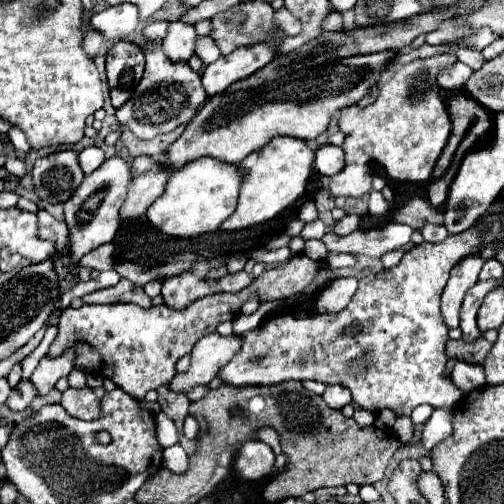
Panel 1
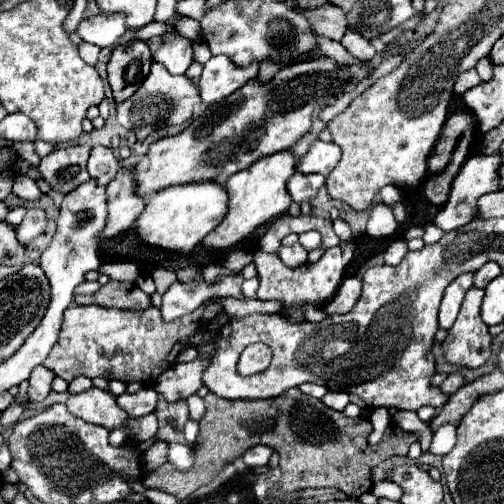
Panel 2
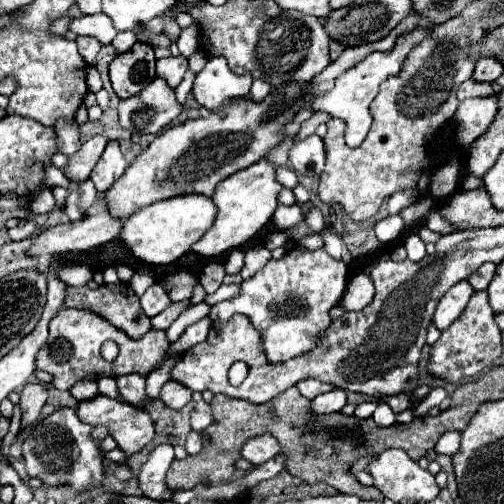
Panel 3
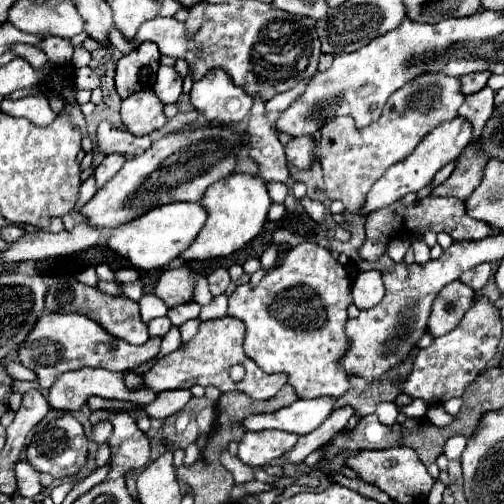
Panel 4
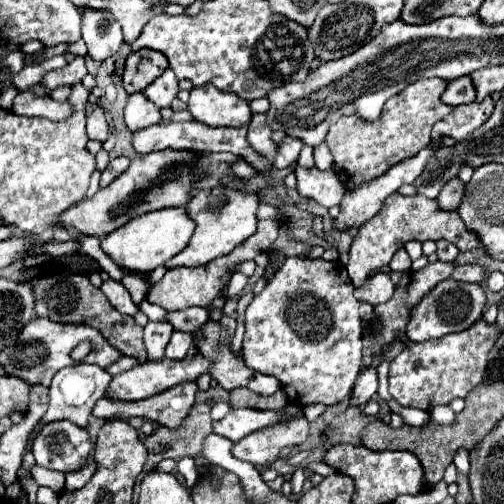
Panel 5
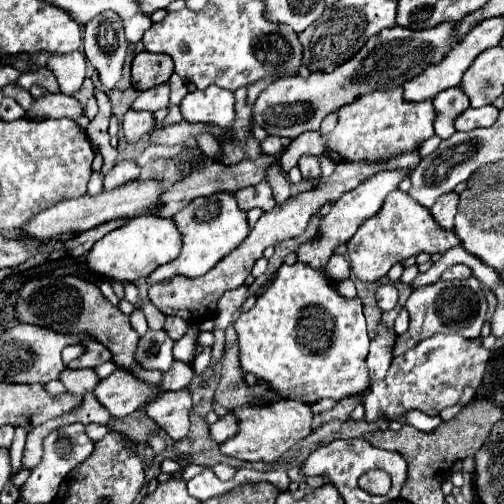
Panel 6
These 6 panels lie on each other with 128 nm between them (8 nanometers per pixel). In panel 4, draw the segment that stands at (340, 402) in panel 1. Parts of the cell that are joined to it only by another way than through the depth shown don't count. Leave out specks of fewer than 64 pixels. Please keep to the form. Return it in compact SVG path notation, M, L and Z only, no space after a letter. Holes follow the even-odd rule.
M320 396L316 400L298 400L288 408L278 410L276 414L250 414L244 418L246 430L286 430L294 434L308 434L316 430L334 410L336 398Z

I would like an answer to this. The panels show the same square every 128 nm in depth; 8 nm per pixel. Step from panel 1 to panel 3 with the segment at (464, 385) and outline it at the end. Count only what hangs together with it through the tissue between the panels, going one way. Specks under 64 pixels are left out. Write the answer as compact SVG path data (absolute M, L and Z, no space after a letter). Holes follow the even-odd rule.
M432 388L432 392L418 404L418 408L414 408L414 412L416 412L416 416L426 416L426 412L430 410L430 408L434 408L434 406L438 406L442 400L446 398L446 390L444 388Z

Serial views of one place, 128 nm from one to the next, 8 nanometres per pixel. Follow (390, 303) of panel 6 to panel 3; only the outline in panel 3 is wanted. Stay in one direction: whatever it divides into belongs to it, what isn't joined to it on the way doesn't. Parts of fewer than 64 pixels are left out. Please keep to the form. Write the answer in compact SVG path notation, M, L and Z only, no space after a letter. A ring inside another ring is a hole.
M358 274L350 280L342 300L340 300L340 306L344 310L362 310L364 306L370 304L374 296L374 288L372 288L372 280L368 274Z

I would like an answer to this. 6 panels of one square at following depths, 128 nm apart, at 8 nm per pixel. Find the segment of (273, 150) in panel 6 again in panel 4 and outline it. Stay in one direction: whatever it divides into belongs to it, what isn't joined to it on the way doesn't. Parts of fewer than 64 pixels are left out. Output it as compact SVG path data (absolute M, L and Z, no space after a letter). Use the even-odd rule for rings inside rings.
M300 136L286 144L286 158L290 166L296 166L300 170L306 170L314 164L314 150L316 140L312 136Z

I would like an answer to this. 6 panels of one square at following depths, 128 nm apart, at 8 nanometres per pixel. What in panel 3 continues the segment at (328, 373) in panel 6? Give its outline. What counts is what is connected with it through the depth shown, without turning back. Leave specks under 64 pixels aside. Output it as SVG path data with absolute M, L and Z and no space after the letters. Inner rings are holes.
M294 248L280 260L268 260L260 272L242 282L240 296L214 304L208 316L212 322L216 322L226 321L236 312L246 314L262 334L268 362L276 364L316 346L318 334L332 322L328 312L340 302L344 290L346 264L342 260L334 260L324 250L308 252ZM304 380L304 382L298 382L296 388L300 390L302 396L306 396L308 400L314 400L318 394L328 392L328 390L332 390L334 386L332 386L332 384L326 384L326 382L318 382L318 380Z

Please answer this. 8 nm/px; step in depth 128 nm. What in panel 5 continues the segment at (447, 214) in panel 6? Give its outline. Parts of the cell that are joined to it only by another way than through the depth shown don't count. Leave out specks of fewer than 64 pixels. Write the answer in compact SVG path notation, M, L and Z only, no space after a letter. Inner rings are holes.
M452 178L444 188L442 188L442 194L440 194L440 200L442 200L442 204L440 206L448 206L448 210L456 210L458 206L460 206L460 202L462 202L462 198L464 198L464 184L460 182L460 178ZM448 196L452 196L454 198L454 202L450 202L450 204L446 204L448 202Z

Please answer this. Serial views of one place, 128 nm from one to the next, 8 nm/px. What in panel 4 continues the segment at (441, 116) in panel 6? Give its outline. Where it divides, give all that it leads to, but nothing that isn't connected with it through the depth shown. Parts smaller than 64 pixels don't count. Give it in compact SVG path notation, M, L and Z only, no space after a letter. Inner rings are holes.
M470 72L468 76L462 76L462 92L472 94L486 86L486 80L492 76L492 72Z

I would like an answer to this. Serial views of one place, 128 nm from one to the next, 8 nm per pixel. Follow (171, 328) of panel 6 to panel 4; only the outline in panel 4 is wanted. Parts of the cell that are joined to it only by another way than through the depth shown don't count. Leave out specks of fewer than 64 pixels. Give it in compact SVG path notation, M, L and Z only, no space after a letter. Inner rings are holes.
M138 278L136 282L120 284L120 290L122 290L128 298L132 298L132 300L140 300L140 296L142 296L142 282L140 282L140 278Z

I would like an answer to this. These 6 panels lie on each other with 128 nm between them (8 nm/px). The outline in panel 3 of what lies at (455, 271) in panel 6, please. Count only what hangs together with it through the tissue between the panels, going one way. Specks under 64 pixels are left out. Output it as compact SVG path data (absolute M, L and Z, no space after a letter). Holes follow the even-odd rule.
M488 262L488 264L480 266L480 268L468 278L468 282L472 284L474 290L486 290L488 284L492 282L492 278L494 278L494 272L496 272L496 264Z

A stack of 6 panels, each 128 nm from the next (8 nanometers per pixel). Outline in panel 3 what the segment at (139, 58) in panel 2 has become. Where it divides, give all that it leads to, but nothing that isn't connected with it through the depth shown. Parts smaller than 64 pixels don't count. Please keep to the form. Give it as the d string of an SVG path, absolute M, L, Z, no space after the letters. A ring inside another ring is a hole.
M136 42L110 62L110 82L118 98L126 100L142 92L156 76L156 58L150 44Z

